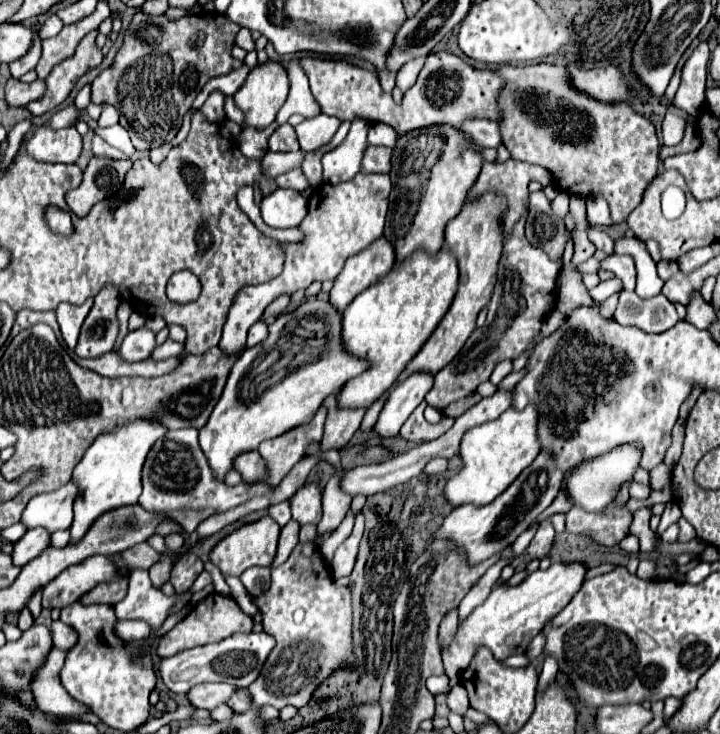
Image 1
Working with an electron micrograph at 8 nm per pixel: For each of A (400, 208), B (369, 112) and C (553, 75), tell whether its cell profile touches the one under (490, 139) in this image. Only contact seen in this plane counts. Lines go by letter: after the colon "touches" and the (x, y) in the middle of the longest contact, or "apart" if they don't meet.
A: touches (470, 136)
B: touches (479, 118)
C: touches (500, 133)

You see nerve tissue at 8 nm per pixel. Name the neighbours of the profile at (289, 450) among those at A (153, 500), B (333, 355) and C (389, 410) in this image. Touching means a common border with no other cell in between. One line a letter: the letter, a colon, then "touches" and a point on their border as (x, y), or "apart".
A: touches (262, 484)
B: touches (290, 429)
C: apart

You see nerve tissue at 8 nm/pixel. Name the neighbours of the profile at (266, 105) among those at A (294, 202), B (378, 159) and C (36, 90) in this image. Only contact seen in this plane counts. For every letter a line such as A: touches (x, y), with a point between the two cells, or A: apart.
A: apart
B: apart
C: apart

